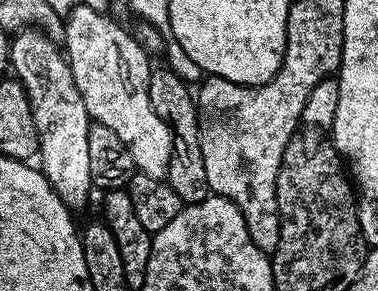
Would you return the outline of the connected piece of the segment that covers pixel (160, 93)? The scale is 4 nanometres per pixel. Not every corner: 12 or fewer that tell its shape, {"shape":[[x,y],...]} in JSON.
{"shape":[[150,69],[155,116],[169,125],[171,189],[210,197],[194,91],[173,70]]}

